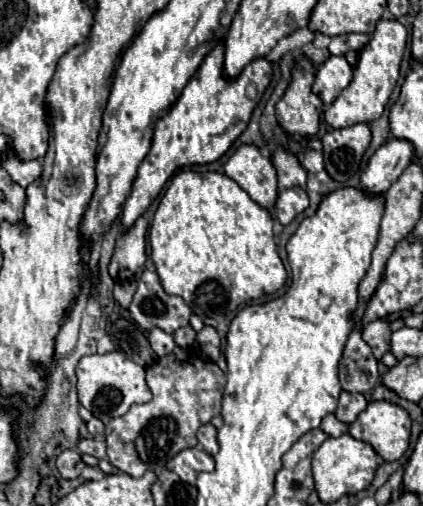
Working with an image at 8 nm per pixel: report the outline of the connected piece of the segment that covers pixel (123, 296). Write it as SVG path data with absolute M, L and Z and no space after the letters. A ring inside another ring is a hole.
M134 281L116 282L113 289L113 296L123 308L128 309L135 293L136 286L137 283Z

